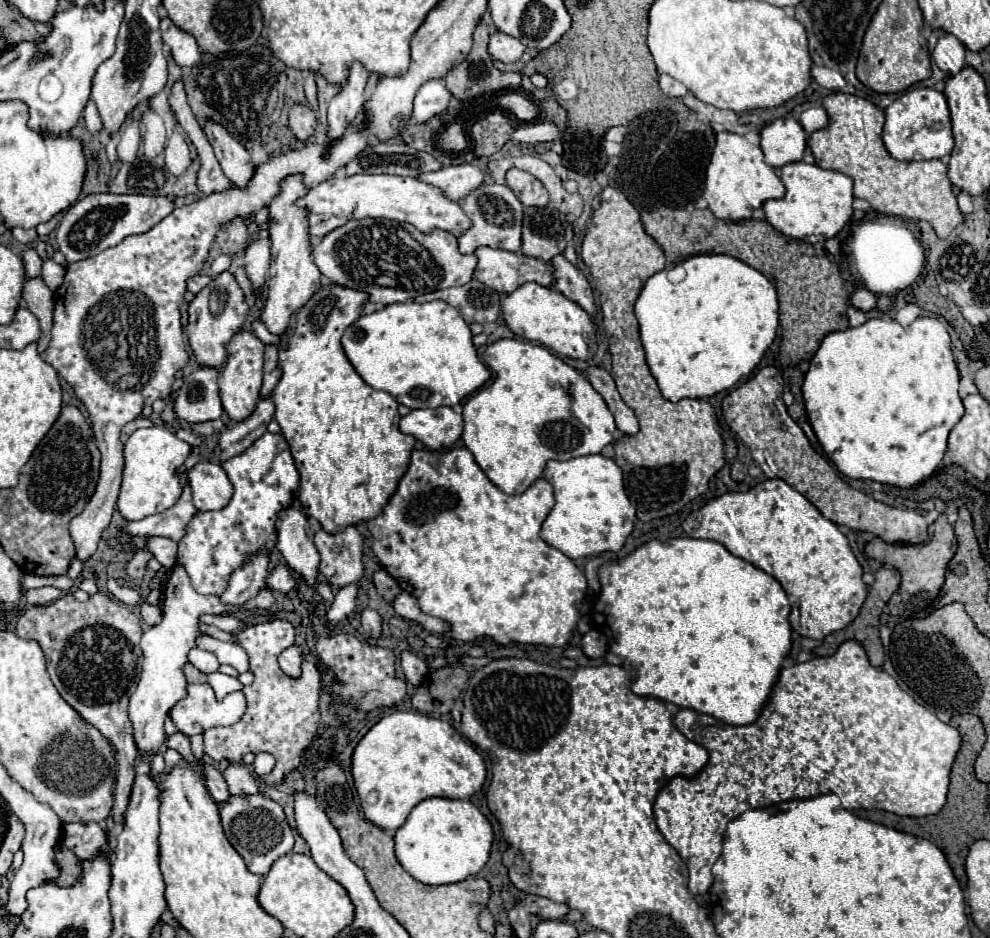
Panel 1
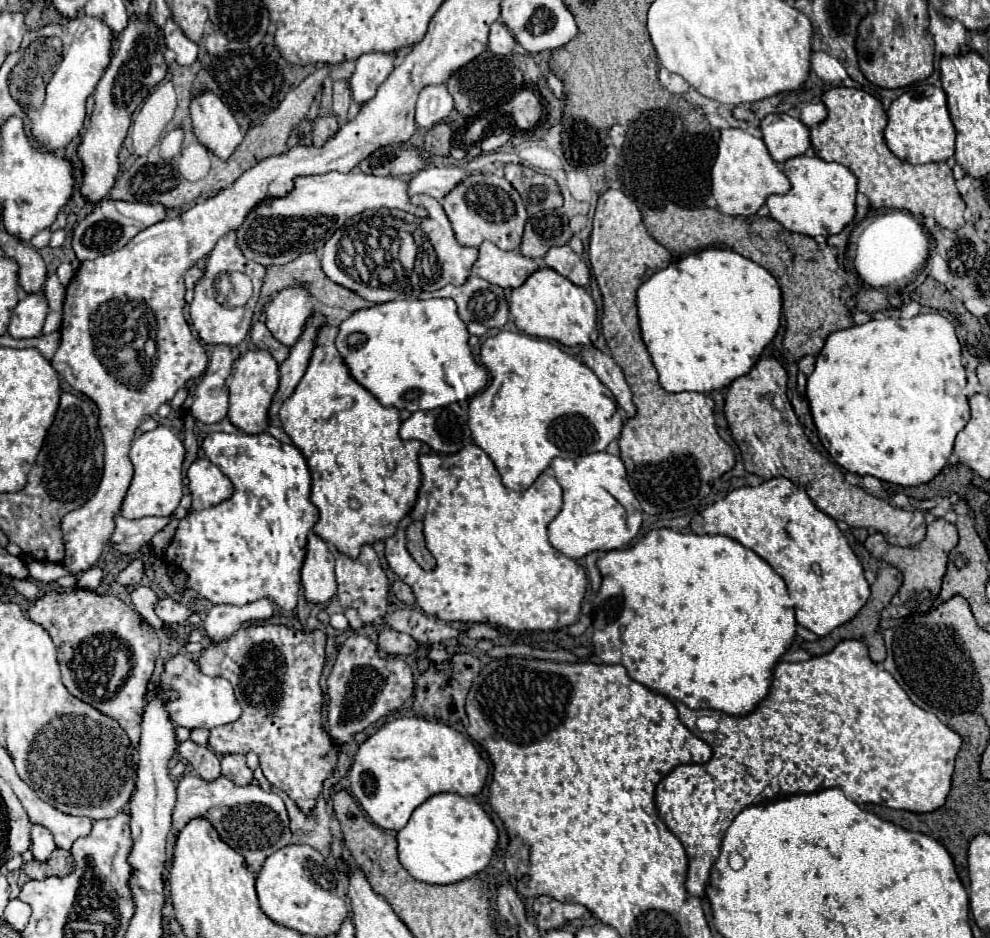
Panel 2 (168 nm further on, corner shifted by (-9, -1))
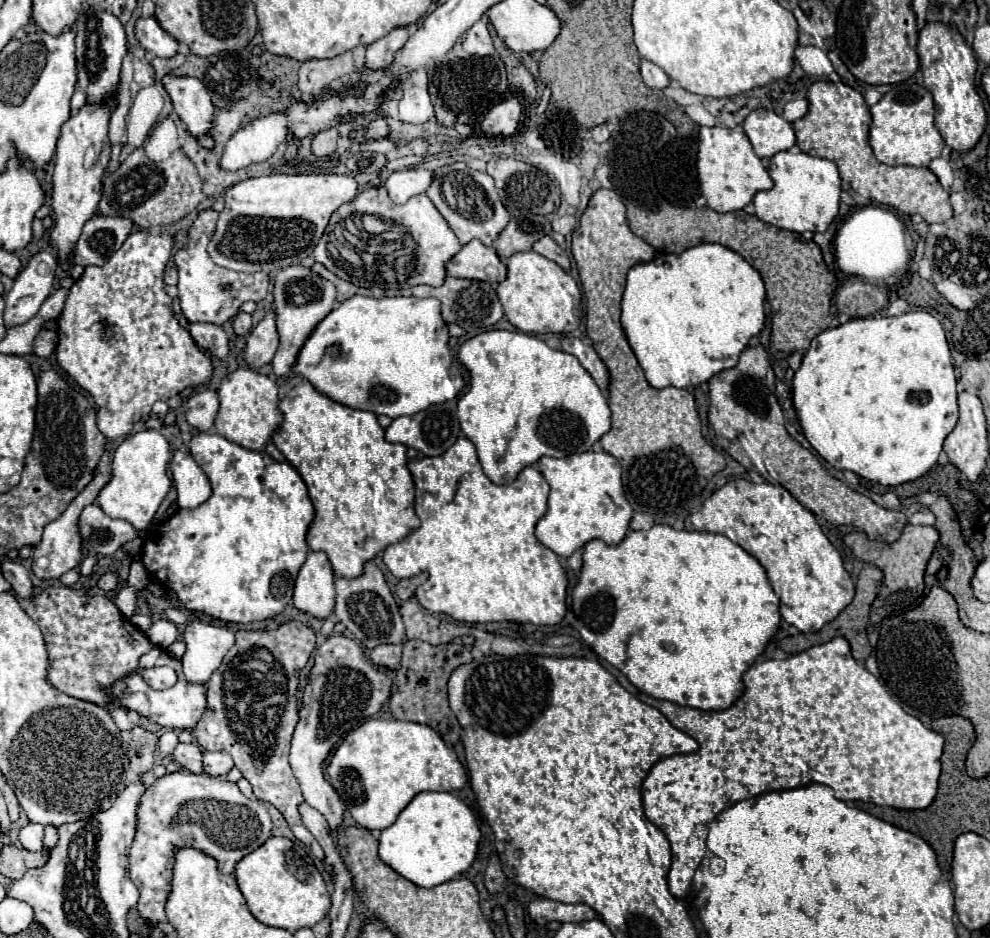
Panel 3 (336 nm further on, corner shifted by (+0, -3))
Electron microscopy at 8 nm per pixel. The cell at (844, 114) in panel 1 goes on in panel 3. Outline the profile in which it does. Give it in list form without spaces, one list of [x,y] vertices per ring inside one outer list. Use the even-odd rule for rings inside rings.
[[[815,82],[807,92],[807,100],[807,116],[793,122],[797,146],[805,154],[833,160],[839,168],[843,190],[849,192],[859,206],[883,204],[907,216],[921,214],[927,224],[947,222],[953,216],[949,194],[941,188],[937,176],[929,168],[887,166],[875,158],[869,146],[871,112],[857,90],[849,86],[843,86],[839,90],[839,86],[833,82]]]

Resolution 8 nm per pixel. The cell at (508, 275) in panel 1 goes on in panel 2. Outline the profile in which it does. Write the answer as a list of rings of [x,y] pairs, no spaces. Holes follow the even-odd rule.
[[[482,242],[478,248],[478,260],[472,264],[470,272],[488,280],[490,284],[498,284],[502,288],[518,288],[522,282],[538,270],[538,264],[518,250],[504,252],[492,242]]]

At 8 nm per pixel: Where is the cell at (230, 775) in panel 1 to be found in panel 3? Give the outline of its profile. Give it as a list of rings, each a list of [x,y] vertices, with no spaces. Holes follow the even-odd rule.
[[[203,752],[203,768],[209,776],[227,776],[233,768],[233,758],[227,752]]]

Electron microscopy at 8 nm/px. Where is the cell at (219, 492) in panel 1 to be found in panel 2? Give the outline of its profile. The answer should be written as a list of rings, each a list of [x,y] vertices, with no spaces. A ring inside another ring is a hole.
[[[208,458],[194,460],[186,476],[190,480],[188,488],[192,494],[192,510],[204,510],[216,506],[226,498],[230,498],[232,494],[230,480]]]

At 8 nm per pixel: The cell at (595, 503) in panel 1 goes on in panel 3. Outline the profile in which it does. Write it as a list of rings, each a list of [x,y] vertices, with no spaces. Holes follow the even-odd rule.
[[[589,450],[561,460],[545,456],[539,460],[539,468],[551,486],[549,510],[535,526],[535,536],[543,546],[561,558],[569,558],[589,540],[619,544],[625,538],[633,510],[625,500],[621,466],[611,454]],[[613,496],[619,496],[619,504],[613,502]]]

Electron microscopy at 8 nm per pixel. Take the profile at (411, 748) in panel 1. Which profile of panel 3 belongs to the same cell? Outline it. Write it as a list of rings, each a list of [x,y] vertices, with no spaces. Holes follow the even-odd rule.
[[[395,718],[367,720],[353,730],[331,756],[327,776],[353,820],[367,830],[389,828],[419,792],[453,792],[467,784],[467,772],[451,744],[425,724]]]

